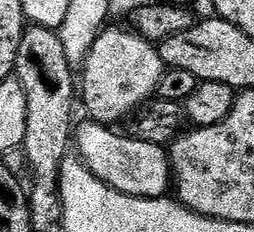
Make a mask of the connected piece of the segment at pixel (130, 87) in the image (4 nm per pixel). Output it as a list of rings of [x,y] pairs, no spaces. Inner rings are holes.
[[[128,27],[110,28],[100,30],[82,68],[82,101],[84,97],[87,116],[107,127],[115,126],[115,121],[130,116],[132,112],[135,114],[141,108],[139,105],[155,94],[166,68],[164,60],[160,58],[160,50],[153,42]]]

